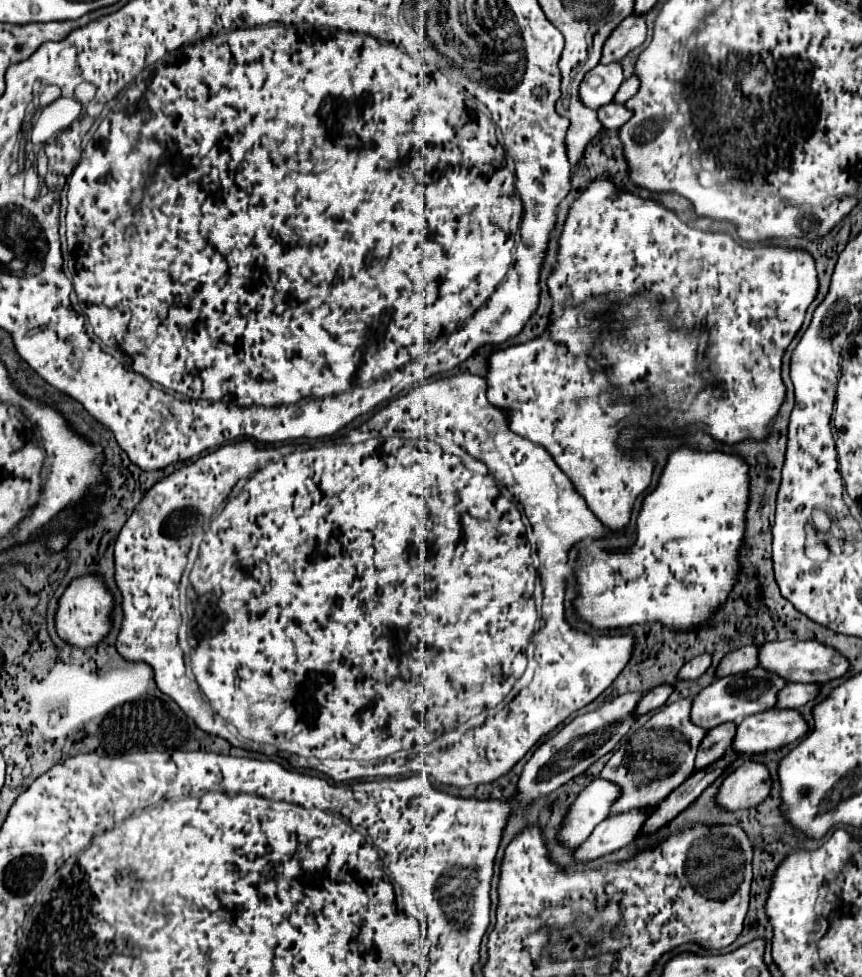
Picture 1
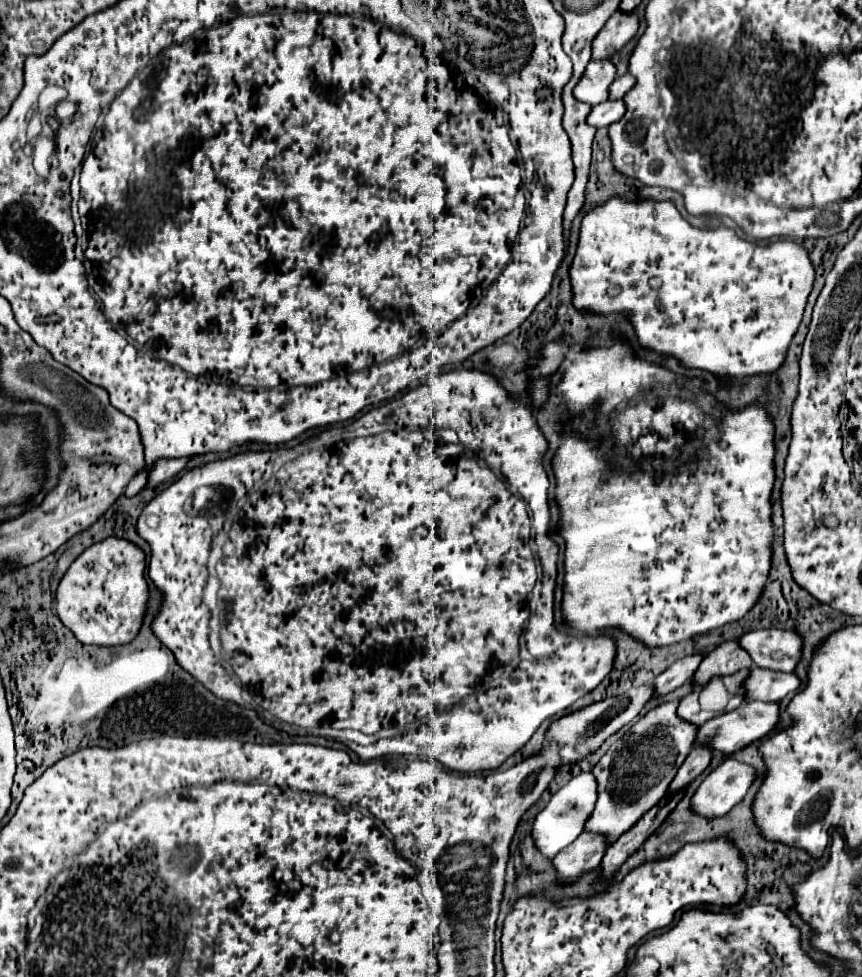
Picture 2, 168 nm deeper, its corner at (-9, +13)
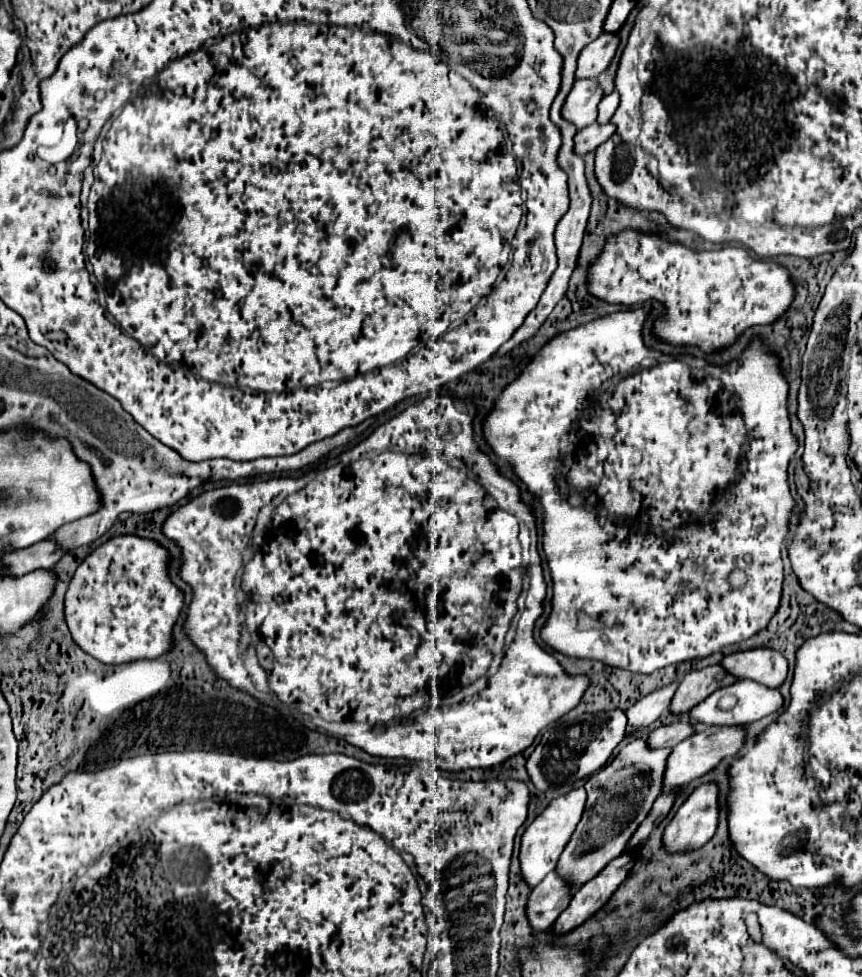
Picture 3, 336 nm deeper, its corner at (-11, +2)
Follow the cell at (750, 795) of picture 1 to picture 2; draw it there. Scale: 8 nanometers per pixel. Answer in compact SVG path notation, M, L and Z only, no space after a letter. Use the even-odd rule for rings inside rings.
M722 760L698 786L692 796L690 810L702 818L718 818L742 802L754 780L754 768L736 760Z

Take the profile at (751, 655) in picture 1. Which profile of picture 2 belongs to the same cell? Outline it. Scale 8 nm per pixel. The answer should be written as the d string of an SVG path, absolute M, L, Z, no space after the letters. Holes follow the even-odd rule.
M724 642L702 658L696 674L692 676L692 684L702 688L714 676L730 676L750 666L752 666L752 658L746 654L746 650L738 646L738 642Z

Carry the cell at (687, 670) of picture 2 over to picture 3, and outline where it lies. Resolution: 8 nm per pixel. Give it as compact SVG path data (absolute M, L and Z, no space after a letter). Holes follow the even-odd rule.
M674 681L674 683L670 683L670 685L662 687L662 689L656 689L650 695L636 701L626 711L628 731L634 733L634 731L640 731L640 729L646 729L648 725L652 725L670 707L676 689L678 689L678 681Z

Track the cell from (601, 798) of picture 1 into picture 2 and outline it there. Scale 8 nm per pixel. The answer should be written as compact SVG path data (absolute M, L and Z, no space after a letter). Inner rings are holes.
M582 772L574 776L568 784L564 784L556 794L552 794L548 806L538 812L532 824L532 840L538 852L546 858L554 858L560 850L564 850L570 842L574 842L584 830L584 822L596 804L596 778L590 772Z

